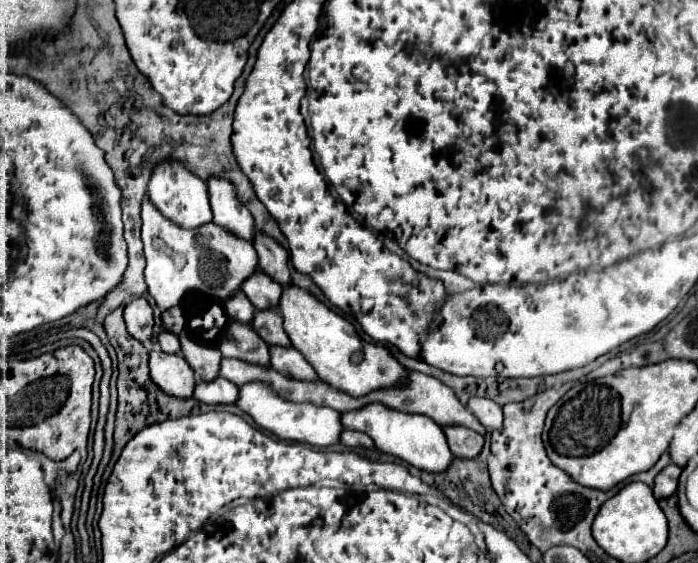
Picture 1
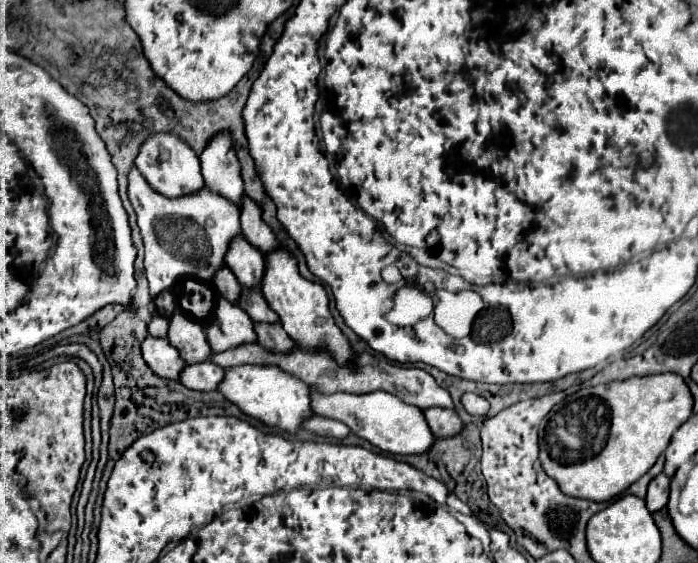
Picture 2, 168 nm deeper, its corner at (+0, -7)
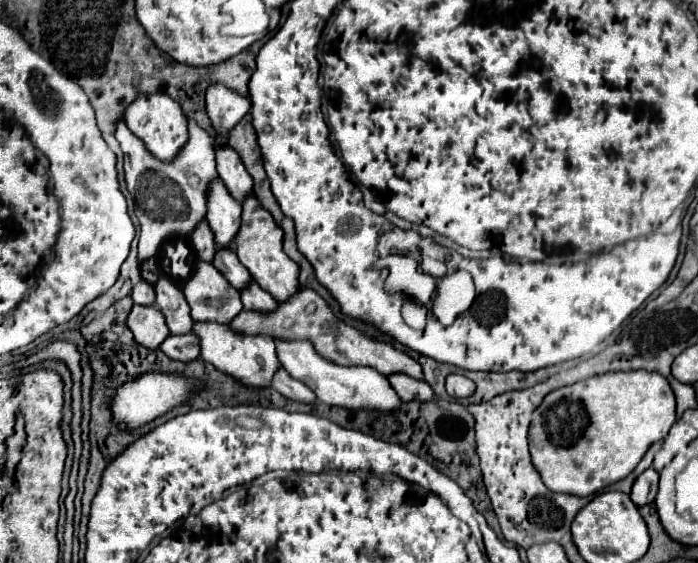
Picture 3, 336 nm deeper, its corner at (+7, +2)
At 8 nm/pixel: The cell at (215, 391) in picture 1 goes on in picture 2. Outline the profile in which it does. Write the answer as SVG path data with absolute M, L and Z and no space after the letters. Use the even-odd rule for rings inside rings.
M207 360L203 364L185 366L185 370L181 372L181 384L187 386L189 390L197 390L197 392L219 390L219 384L223 382L223 378L225 378L225 372L211 360Z

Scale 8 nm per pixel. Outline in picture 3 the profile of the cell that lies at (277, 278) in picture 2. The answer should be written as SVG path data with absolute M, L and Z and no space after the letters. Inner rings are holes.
M250 193L250 197L246 197L246 201L242 201L242 223L234 237L232 247L234 247L240 263L250 271L252 279L262 289L266 289L278 303L286 301L300 287L298 265L282 251L282 237L284 237L284 233L274 223L272 215L266 209L262 209L260 201L254 197L254 193Z

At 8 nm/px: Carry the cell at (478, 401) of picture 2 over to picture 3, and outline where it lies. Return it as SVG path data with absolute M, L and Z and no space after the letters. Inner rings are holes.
M452 373L450 377L446 377L446 391L450 397L470 397L474 393L474 389L476 389L474 381L470 381L464 375Z

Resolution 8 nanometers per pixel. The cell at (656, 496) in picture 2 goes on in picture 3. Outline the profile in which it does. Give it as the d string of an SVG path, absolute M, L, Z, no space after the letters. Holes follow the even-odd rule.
M646 469L632 485L630 491L630 499L634 501L634 505L642 507L646 503L652 503L656 499L658 493L658 473L654 469Z

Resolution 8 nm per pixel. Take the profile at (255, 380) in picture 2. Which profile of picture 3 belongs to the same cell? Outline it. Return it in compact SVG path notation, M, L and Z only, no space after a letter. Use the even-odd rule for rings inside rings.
M210 321L194 323L194 333L200 337L200 355L204 361L210 361L216 369L240 379L244 385L250 387L268 387L274 371L278 369L280 361L276 357L274 341L268 335L244 335L234 333L230 325L216 325Z

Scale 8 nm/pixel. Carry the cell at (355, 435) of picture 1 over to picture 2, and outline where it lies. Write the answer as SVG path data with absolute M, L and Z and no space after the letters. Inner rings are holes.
M313 416L305 422L305 428L317 436L323 436L323 438L335 438L335 440L345 440L351 430L341 424L341 422L335 422L335 420L329 420L329 418L323 418L323 416Z

